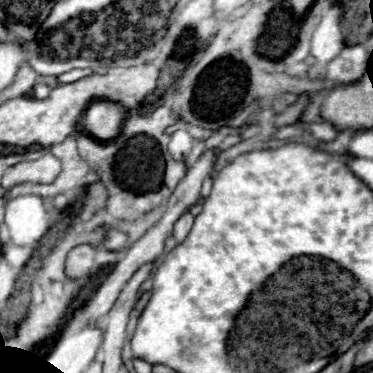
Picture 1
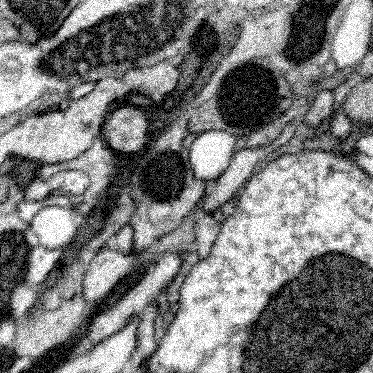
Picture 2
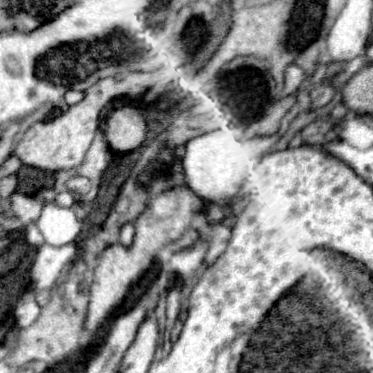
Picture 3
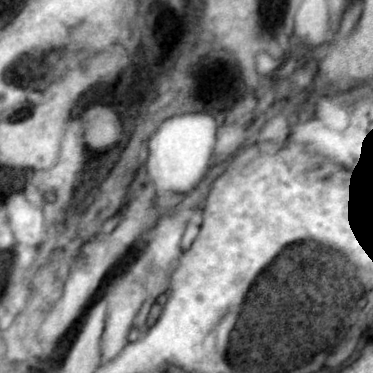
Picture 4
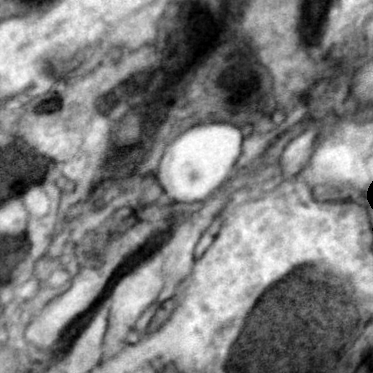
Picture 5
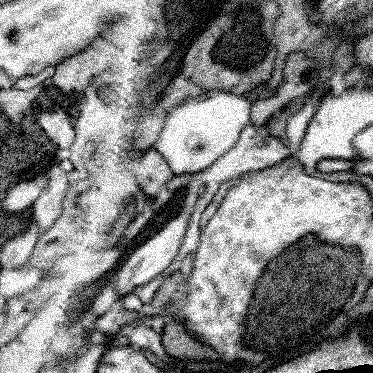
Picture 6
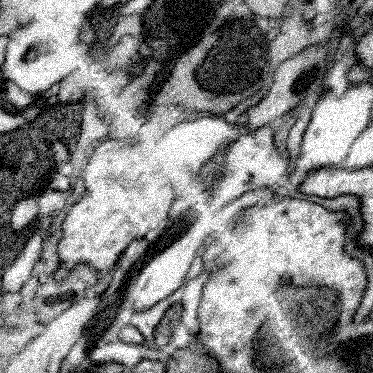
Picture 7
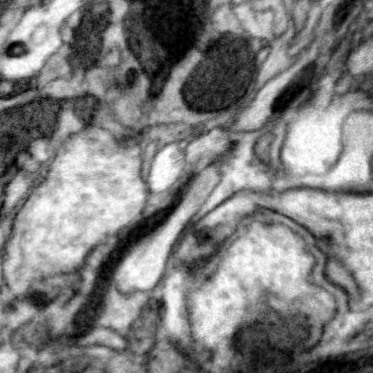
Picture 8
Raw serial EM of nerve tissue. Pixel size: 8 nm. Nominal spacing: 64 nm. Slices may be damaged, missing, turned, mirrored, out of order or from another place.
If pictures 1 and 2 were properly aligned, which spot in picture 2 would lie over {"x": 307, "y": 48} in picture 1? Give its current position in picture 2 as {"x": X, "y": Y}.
{"x": 333, "y": 51}

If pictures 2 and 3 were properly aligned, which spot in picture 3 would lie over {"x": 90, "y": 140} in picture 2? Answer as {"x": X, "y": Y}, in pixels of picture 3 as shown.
{"x": 91, "y": 142}

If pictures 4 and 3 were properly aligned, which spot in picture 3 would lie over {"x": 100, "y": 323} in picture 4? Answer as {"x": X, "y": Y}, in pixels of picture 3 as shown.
{"x": 128, "y": 336}

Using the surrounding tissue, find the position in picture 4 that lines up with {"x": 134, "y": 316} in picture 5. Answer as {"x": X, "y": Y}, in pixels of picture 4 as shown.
{"x": 130, "y": 314}

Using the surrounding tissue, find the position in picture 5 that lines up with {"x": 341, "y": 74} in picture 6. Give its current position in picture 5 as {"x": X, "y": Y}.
{"x": 342, "y": 94}

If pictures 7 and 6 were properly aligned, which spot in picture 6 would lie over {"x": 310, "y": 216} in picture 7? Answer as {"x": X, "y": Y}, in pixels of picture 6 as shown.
{"x": 317, "y": 195}

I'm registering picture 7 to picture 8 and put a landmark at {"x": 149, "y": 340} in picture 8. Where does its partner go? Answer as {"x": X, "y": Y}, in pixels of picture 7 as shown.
{"x": 165, "y": 338}

